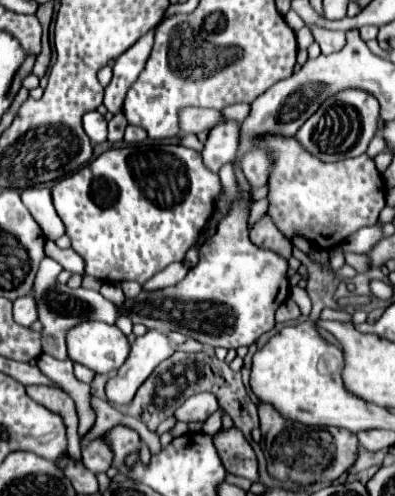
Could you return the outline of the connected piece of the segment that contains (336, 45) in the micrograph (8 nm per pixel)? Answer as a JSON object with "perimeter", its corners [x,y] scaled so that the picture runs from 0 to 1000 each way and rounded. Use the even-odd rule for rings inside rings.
{"perimeter":[[[792,60],[792,73],[797,73],[797,85],[813,93],[813,109],[858,105],[873,93],[873,69],[868,65]]]}

